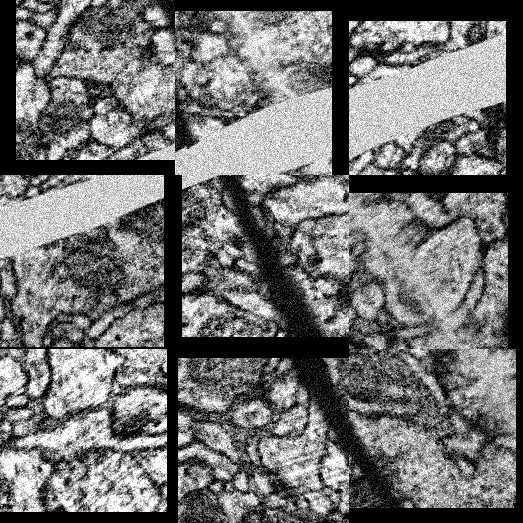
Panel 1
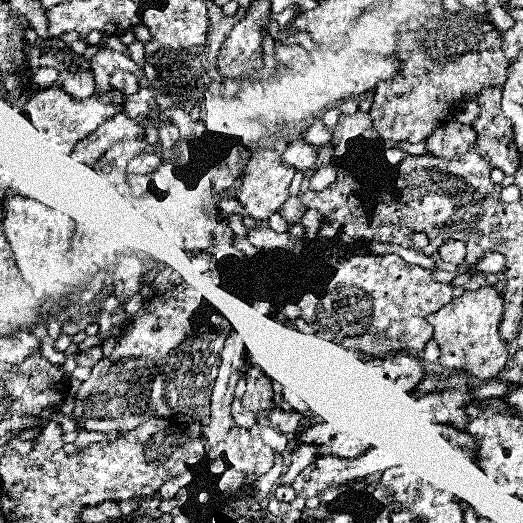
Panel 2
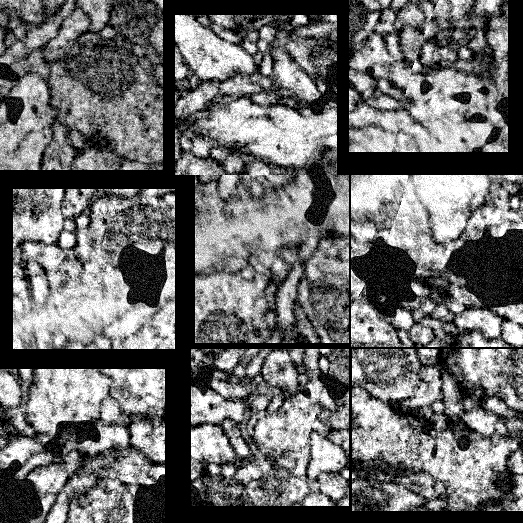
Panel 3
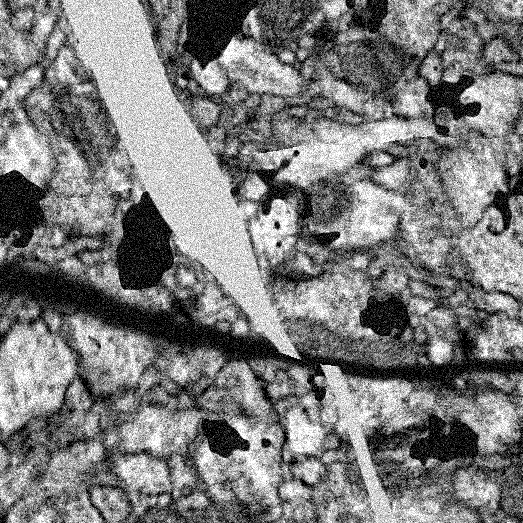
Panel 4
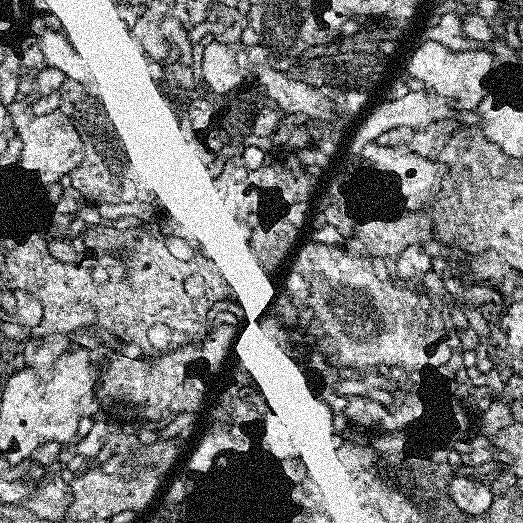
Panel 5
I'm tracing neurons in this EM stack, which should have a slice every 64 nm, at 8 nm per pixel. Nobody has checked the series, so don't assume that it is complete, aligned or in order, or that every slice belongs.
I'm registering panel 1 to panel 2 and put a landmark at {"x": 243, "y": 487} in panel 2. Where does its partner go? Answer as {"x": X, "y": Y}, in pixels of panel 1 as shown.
{"x": 284, "y": 488}

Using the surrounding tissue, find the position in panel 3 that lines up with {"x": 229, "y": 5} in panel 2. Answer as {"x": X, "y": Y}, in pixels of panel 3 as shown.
{"x": 300, "y": 36}

